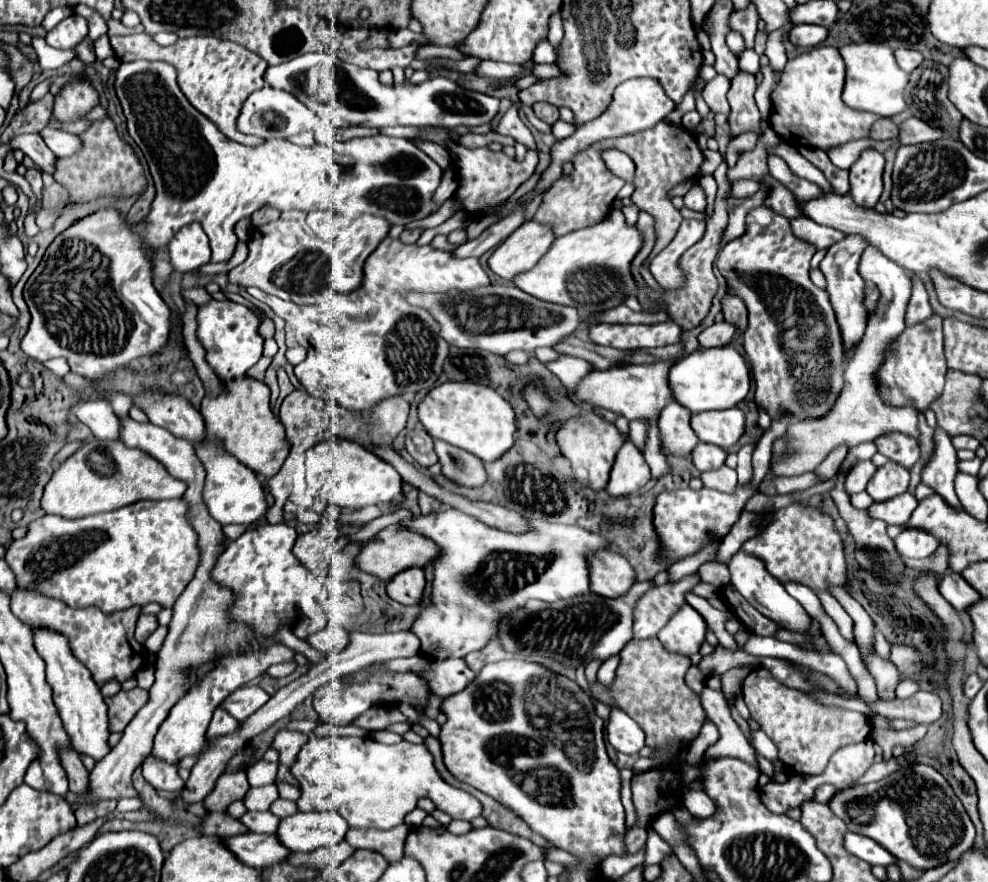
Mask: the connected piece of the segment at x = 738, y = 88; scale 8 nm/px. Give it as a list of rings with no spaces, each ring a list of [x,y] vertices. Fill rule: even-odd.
[[[739,71],[739,75],[731,81],[731,89],[727,93],[731,113],[729,113],[729,135],[735,139],[743,133],[757,133],[763,135],[761,131],[761,113],[755,105],[755,77],[749,73]]]

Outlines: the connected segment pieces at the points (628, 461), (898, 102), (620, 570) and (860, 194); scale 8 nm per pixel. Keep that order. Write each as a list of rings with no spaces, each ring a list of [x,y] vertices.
[[[625,441],[615,457],[611,479],[605,491],[613,497],[631,495],[639,491],[649,479],[651,479],[651,473],[647,469],[643,453],[631,441]]]
[[[849,43],[839,49],[845,67],[847,79],[843,89],[843,101],[859,111],[871,111],[883,117],[893,117],[907,109],[903,99],[903,89],[909,83],[909,75],[899,69],[895,63],[893,51],[881,43]]]
[[[591,553],[591,591],[605,599],[617,599],[633,585],[635,571],[617,553]]]
[[[865,149],[861,157],[851,165],[849,195],[859,207],[869,209],[869,207],[875,207],[875,203],[879,201],[881,191],[883,191],[883,181],[881,181],[883,165],[885,165],[885,159],[875,149]]]

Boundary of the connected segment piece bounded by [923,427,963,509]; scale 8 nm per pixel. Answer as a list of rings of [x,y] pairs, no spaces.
[[[935,429],[935,455],[923,469],[923,483],[931,487],[935,493],[939,493],[949,505],[955,505],[963,509],[959,503],[955,489],[953,489],[953,479],[957,475],[957,455],[951,445],[951,437],[943,429]]]

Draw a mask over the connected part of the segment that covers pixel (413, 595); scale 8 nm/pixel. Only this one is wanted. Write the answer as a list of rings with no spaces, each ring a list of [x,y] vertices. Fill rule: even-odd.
[[[411,567],[411,569],[405,569],[403,573],[397,573],[387,583],[387,593],[393,601],[397,601],[401,605],[419,605],[423,587],[425,587],[423,569]]]

